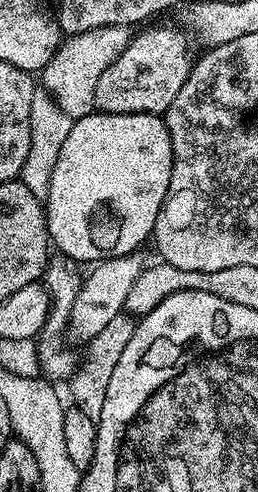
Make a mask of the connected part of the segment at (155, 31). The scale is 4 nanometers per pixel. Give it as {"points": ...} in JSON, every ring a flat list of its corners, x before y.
{"points":[[150,26,143,28,148,30,140,29,140,34,136,33,132,37,125,52,121,52,121,56,117,56,117,60,113,60,113,64,109,64,105,72,101,72,101,80,97,80,95,93,96,111,105,114,162,115,169,108,169,104,173,104,173,96,181,92,181,84,185,84,193,65,191,46,187,43,186,36,175,26]]}

